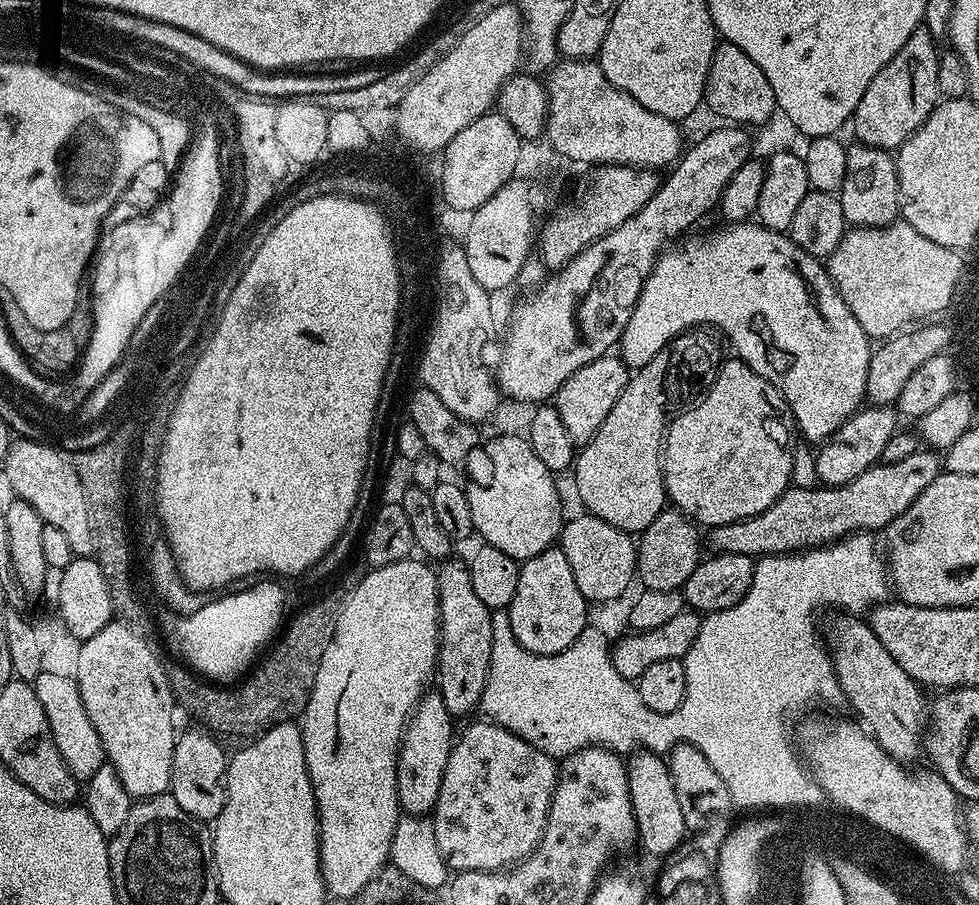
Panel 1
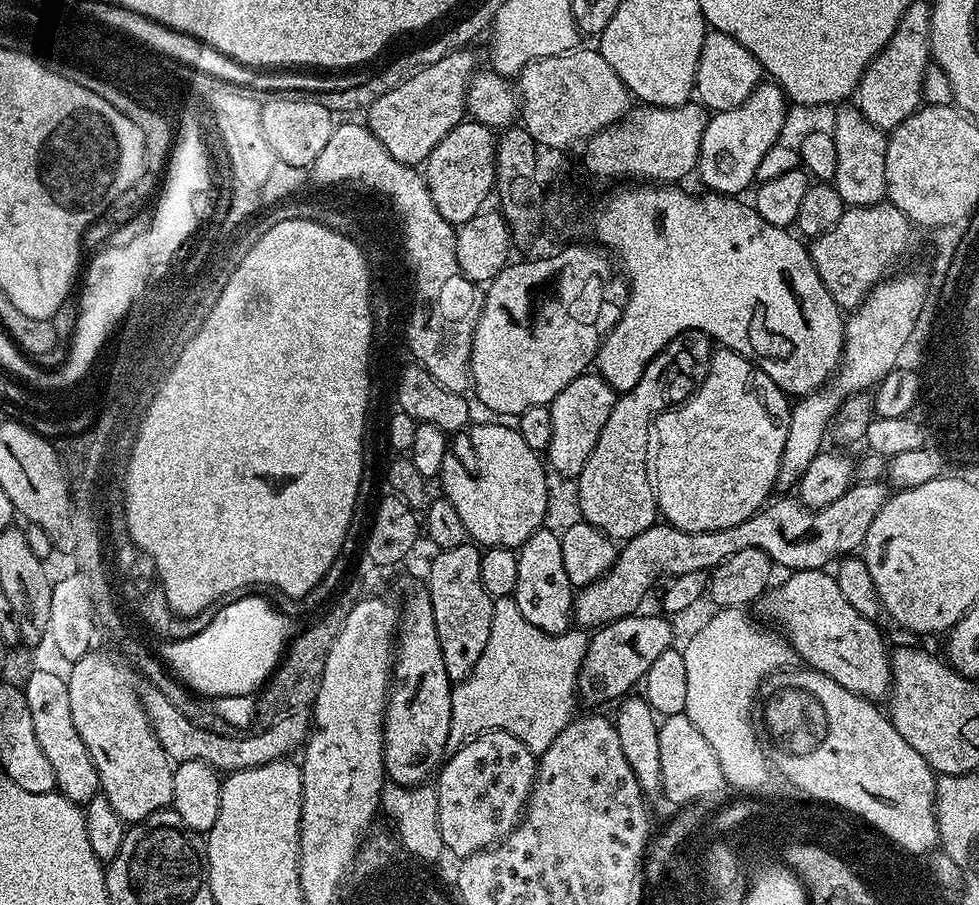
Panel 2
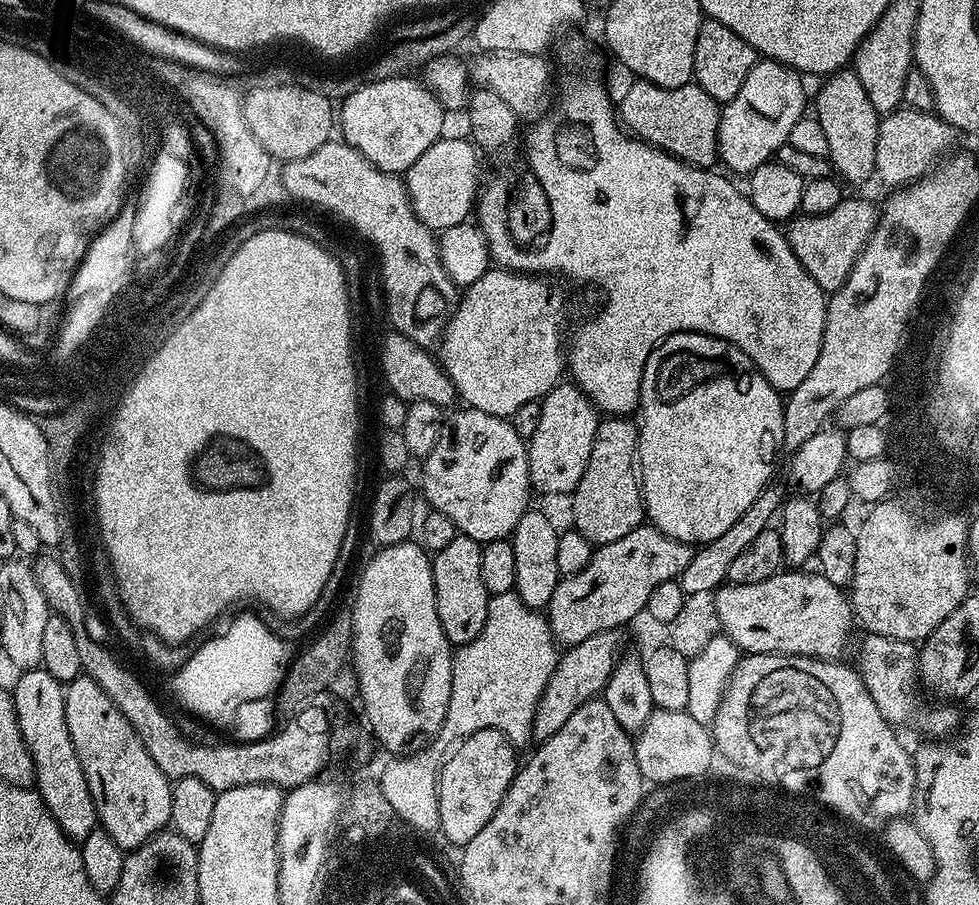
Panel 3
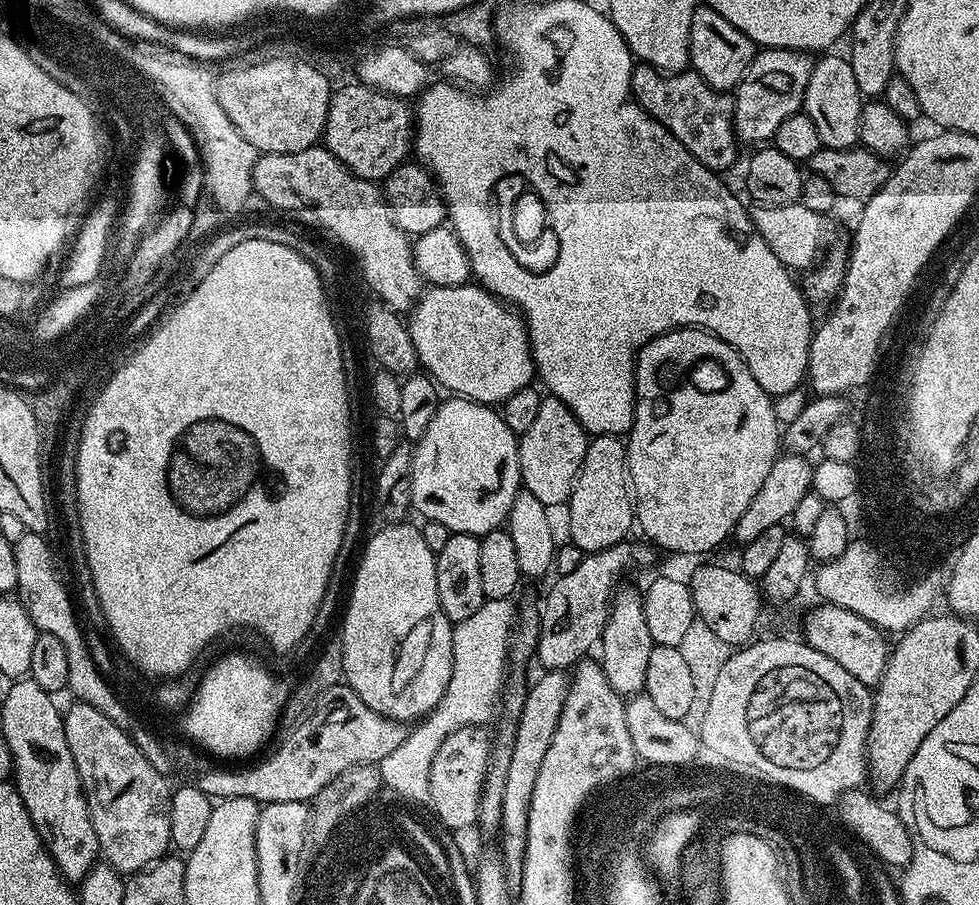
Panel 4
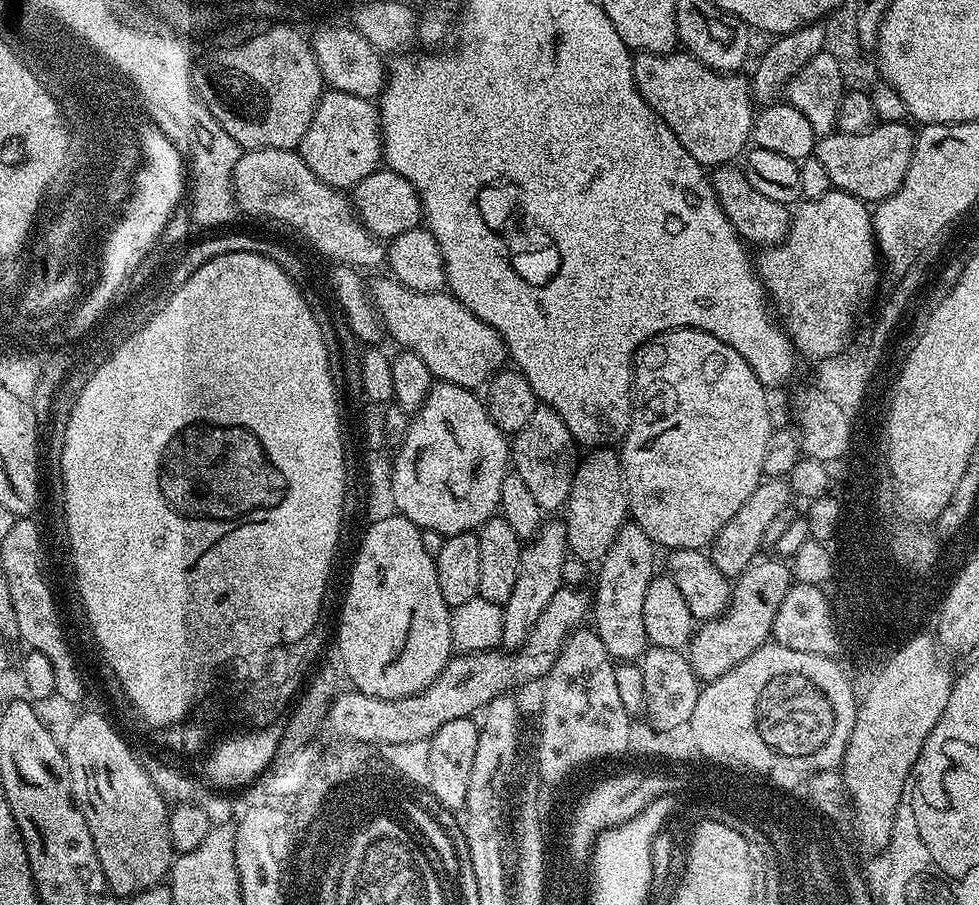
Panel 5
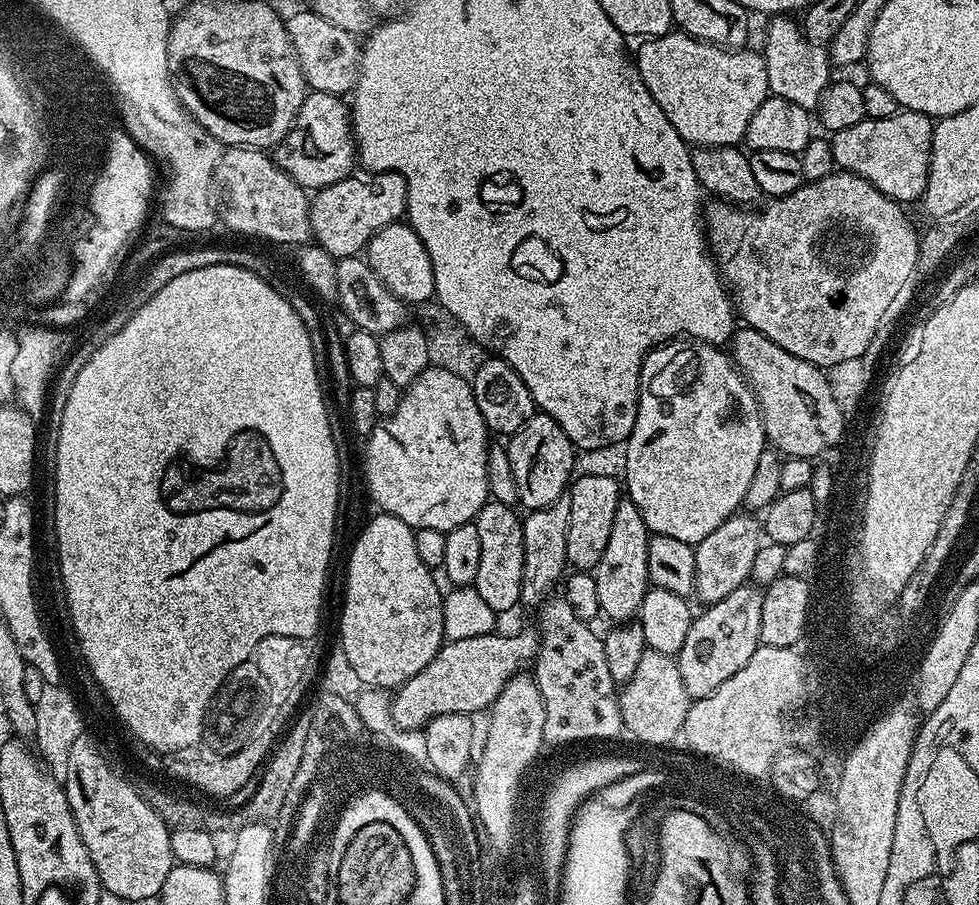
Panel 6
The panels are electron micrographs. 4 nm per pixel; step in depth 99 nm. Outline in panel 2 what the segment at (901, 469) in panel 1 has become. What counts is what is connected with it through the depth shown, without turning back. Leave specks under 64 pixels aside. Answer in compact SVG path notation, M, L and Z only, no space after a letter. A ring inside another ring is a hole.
M856 482L842 498L815 510L807 508L792 494L769 499L749 520L738 522L738 526L730 526L726 530L687 532L670 523L657 522L651 528L642 530L642 534L623 541L611 570L573 595L572 619L581 629L595 630L601 624L631 616L639 609L636 607L643 602L644 595L655 586L656 580L695 572L711 573L712 569L726 562L730 554L738 554L738 550L762 550L772 559L773 565L780 567L781 564L788 568L784 570L792 572L827 569L828 563L831 565L855 553L863 545L866 530L870 530L870 522L874 522L874 514L882 510L889 495L887 483Z

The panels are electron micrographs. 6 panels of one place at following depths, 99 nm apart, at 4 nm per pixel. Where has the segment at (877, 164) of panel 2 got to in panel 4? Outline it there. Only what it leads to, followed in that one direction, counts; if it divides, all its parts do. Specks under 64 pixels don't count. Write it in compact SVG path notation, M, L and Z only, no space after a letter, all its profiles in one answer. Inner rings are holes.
M824 54L813 63L810 82L806 82L804 107L810 122L818 126L818 138L826 148L855 148L860 138L860 105L862 97L858 90L858 78L843 55Z

